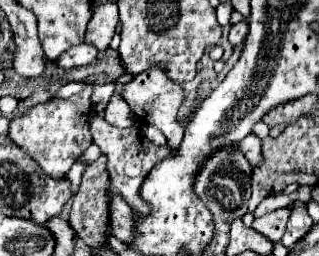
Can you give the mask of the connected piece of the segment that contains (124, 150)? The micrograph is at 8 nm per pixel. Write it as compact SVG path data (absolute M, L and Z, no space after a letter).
M93 115L89 119L91 125L91 135L93 135L93 143L99 145L99 149L107 155L109 163L109 175L111 175L111 189L121 193L121 197L131 205L131 209L137 215L147 215L147 211L151 211L151 207L147 207L147 203L143 203L139 199L139 187L143 185L143 179L147 179L147 175L151 173L151 167L155 167L155 163L161 163L161 159L167 159L167 155L171 155L171 149L167 145L157 147L153 145L141 129L137 127L129 127L129 129L117 129L113 125L109 125L105 119L101 119L99 115Z

